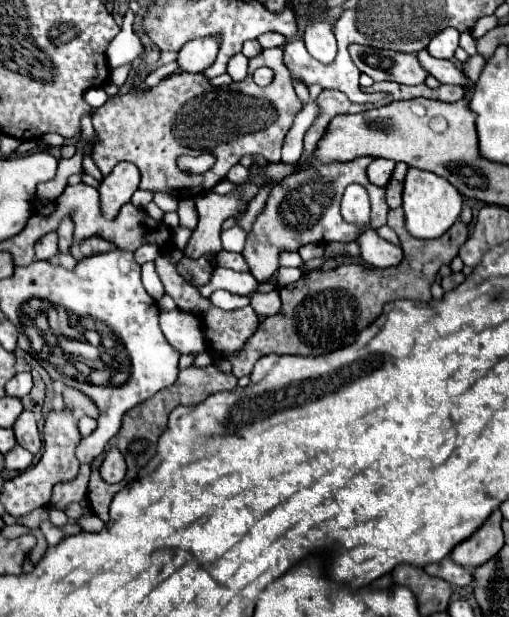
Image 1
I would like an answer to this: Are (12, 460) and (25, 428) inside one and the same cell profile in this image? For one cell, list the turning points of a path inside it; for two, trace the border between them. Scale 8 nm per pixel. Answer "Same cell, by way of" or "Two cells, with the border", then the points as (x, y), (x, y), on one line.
Two cells, with the border (17, 444), (20, 445), (20, 447), (27, 449), (30, 453), (33, 453), (34, 456)

